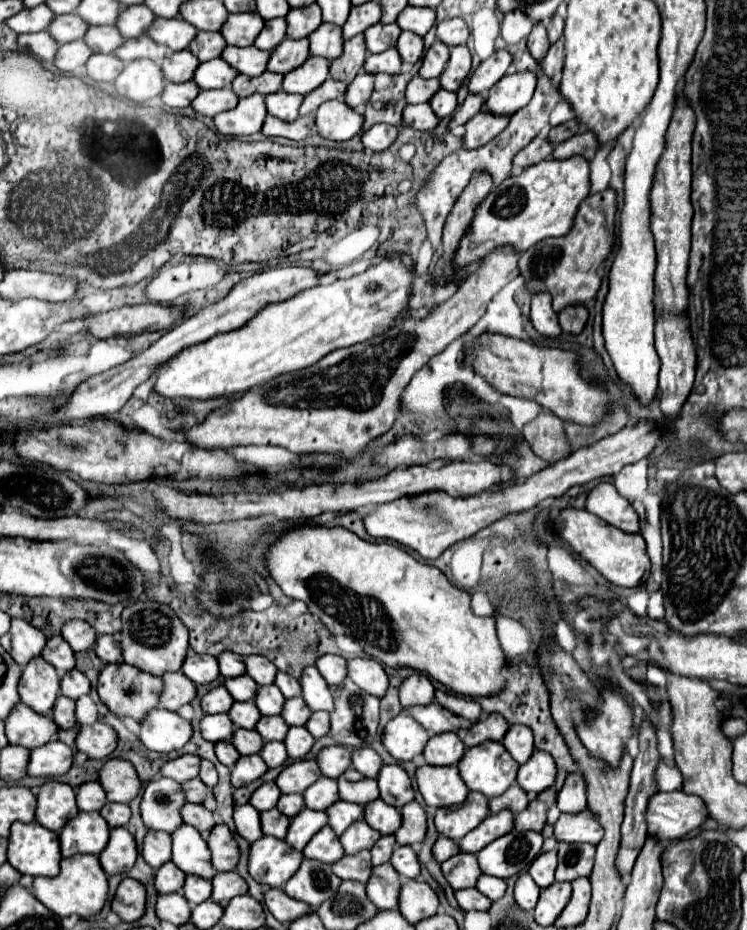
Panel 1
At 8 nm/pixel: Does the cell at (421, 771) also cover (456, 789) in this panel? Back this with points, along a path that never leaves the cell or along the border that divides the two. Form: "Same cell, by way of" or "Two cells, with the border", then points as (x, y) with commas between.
Same cell, by way of (445, 789)

